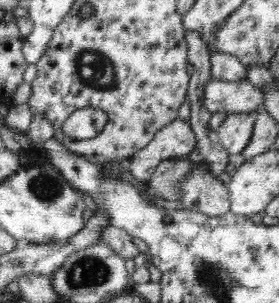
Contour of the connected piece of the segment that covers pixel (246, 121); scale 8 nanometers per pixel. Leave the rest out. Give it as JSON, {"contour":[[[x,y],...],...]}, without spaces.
{"contour":[[[257,111],[253,113],[228,113],[222,124],[217,129],[220,144],[229,154],[240,154],[250,138],[252,138],[253,126],[257,117]]]}

